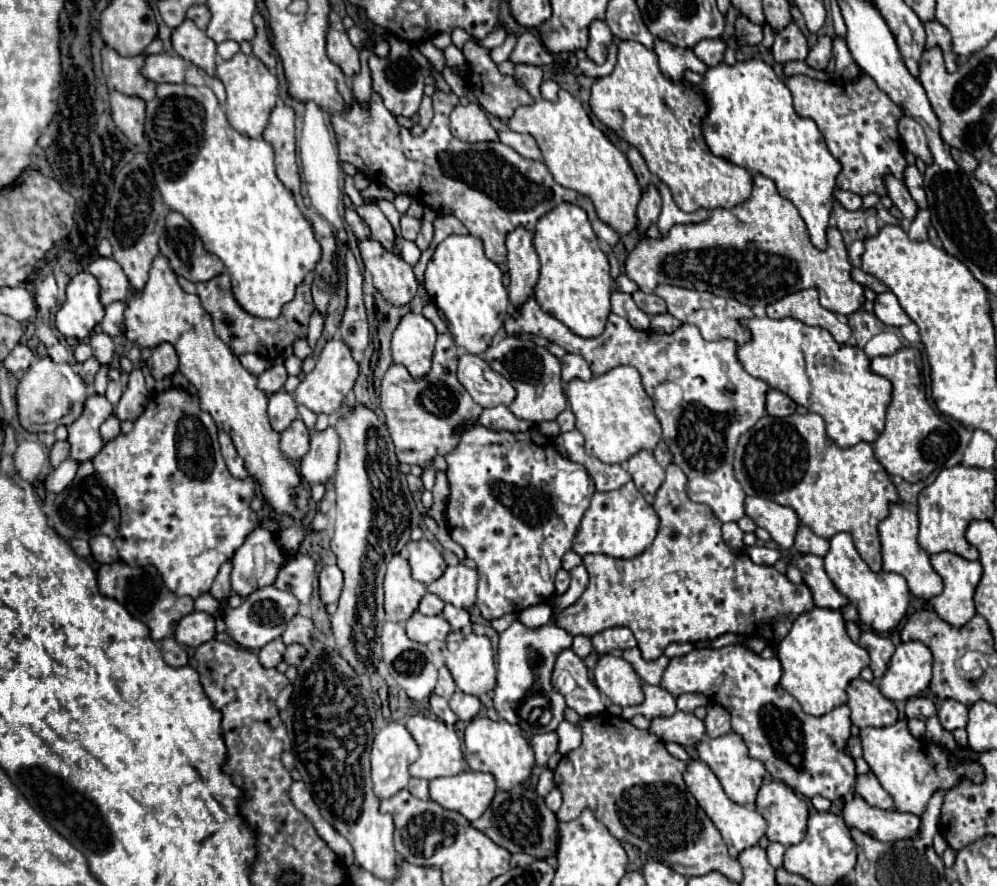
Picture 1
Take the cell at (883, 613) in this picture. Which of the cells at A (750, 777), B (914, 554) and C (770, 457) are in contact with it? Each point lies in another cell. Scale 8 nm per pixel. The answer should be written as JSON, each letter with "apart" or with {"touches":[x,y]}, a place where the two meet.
{"A":"apart","B":{"touches":[904,579]},"C":{"touches":[856,550]}}

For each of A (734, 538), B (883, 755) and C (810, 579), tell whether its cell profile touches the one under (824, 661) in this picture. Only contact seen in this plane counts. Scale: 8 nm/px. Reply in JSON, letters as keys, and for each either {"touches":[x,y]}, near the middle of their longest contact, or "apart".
{"A":"apart","B":"apart","C":{"touches":[828,608]}}

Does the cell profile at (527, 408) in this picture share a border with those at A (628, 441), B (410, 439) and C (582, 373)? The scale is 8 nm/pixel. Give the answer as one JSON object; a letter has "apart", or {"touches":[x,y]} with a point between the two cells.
{"A":{"touches":[566,395]},"B":"apart","C":{"touches":[561,371]}}

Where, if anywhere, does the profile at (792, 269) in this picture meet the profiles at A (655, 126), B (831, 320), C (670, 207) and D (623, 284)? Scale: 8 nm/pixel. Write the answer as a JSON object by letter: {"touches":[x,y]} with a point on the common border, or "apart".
{"A":{"touches":[737,203]},"B":{"touches":[818,299]},"C":{"touches":[687,223]},"D":{"touches":[632,280]}}

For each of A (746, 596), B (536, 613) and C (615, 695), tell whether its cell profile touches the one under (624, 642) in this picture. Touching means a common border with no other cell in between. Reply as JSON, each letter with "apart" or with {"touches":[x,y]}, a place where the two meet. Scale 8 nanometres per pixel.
{"A":{"touches":[618,626]},"B":"apart","C":{"touches":[610,652]}}

